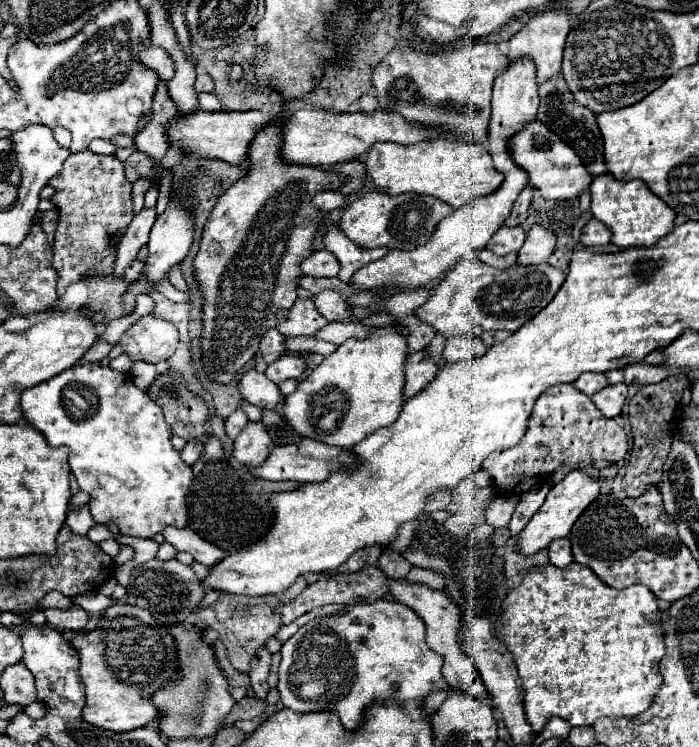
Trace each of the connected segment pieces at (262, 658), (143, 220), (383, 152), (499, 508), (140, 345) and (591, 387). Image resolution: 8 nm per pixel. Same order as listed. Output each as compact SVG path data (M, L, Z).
M258 648L254 660L250 662L250 686L258 698L266 698L268 694L268 672L270 672L270 652L266 648Z
M142 208L130 222L126 234L118 242L118 256L116 256L116 266L114 266L114 276L124 276L124 268L136 260L138 252L142 246L148 244L150 228L156 220L156 208Z
M446 138L426 140L412 146L398 146L390 142L374 144L366 156L366 168L376 186L386 194L428 194L450 204L454 210L474 198L490 196L504 182L504 174L492 166L486 146Z
M508 494L508 496L496 498L486 510L486 522L492 524L494 528L506 526L510 522L512 512L518 506L518 502L520 502L520 494Z
M148 314L142 316L138 324L126 332L126 336L122 336L120 346L132 362L144 360L158 364L160 360L168 360L174 354L178 346L178 330L170 322Z
M584 372L584 374L574 382L574 386L576 386L580 392L584 392L586 396L592 396L592 394L600 392L602 388L606 388L606 386L608 386L608 380L606 380L604 374Z

